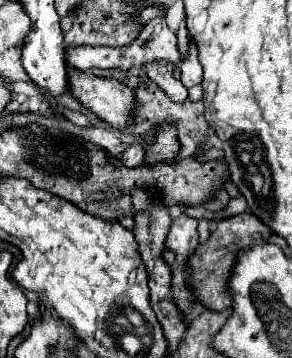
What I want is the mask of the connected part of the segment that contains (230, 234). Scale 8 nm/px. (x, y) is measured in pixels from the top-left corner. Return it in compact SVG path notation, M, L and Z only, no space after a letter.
M250 210L242 212L238 216L230 216L230 218L222 218L216 226L216 230L210 234L210 240L200 244L196 254L192 256L190 264L192 264L192 280L190 284L196 290L196 298L198 302L202 302L206 308L210 310L226 310L232 306L232 294L228 290L228 282L230 282L230 274L238 262L238 254L240 250L246 250L254 244L268 244L268 238L276 236L272 234L270 226L264 226Z

